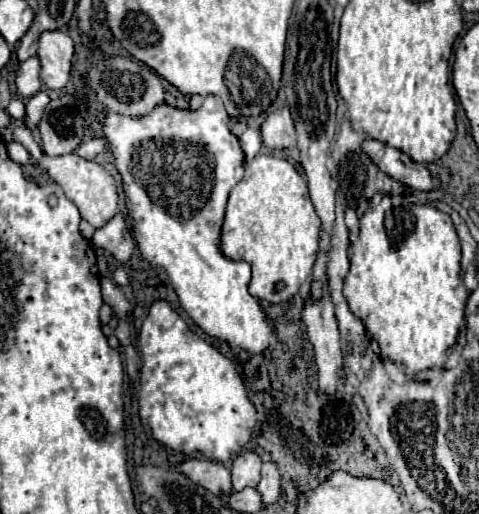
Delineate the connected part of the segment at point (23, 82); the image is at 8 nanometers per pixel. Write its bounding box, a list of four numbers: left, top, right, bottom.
[16,56,40,98]

